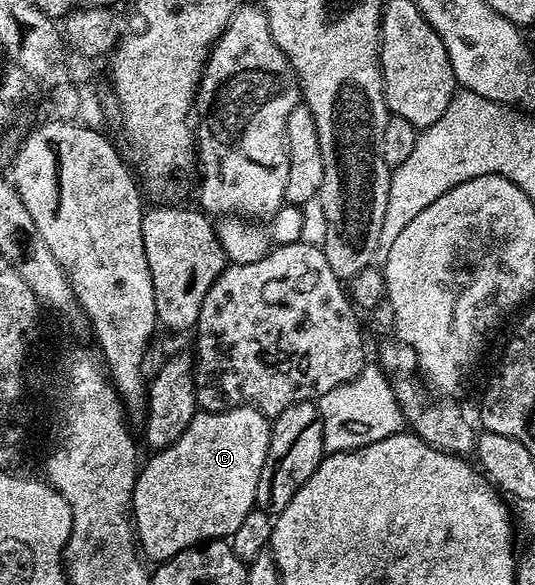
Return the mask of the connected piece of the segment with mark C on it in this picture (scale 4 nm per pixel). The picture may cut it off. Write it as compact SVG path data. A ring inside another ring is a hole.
M238 403L219 413L198 411L195 412L192 423L188 423L188 427L184 433L174 443L169 445L167 449L157 450L153 455L150 455L154 457L148 458L147 461L145 458L144 464L139 468L138 478L134 480L132 524L136 530L137 544L147 558L150 556L154 560L154 563L169 561L171 557L176 556L178 553L183 553L185 549L191 549L194 545L201 545L215 539L229 538L230 534L236 531L236 527L240 527L240 522L244 519L244 515L248 515L248 511L255 508L256 483L260 483L260 471L264 467L264 459L268 455L271 424L271 418L267 417L265 413L261 413L259 409L254 408L249 403Z

